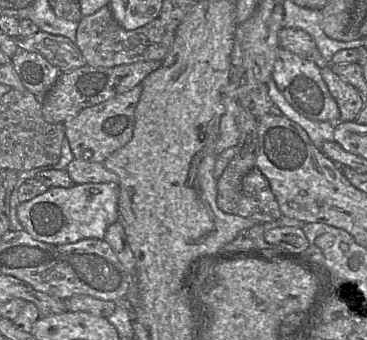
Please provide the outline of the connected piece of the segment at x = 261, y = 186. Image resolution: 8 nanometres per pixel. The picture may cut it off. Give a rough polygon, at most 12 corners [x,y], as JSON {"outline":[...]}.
{"outline":[[257,167],[243,178],[237,215],[260,223],[282,216]]}

